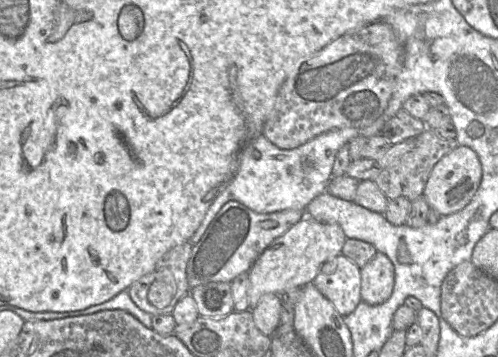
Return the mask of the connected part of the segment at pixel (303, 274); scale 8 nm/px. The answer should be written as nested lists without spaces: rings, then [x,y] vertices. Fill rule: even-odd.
[[[305,216],[276,238],[252,265],[248,272],[249,308],[254,308],[265,294],[280,295],[312,283],[321,266],[341,254],[345,240],[345,234],[338,224],[324,223]]]

